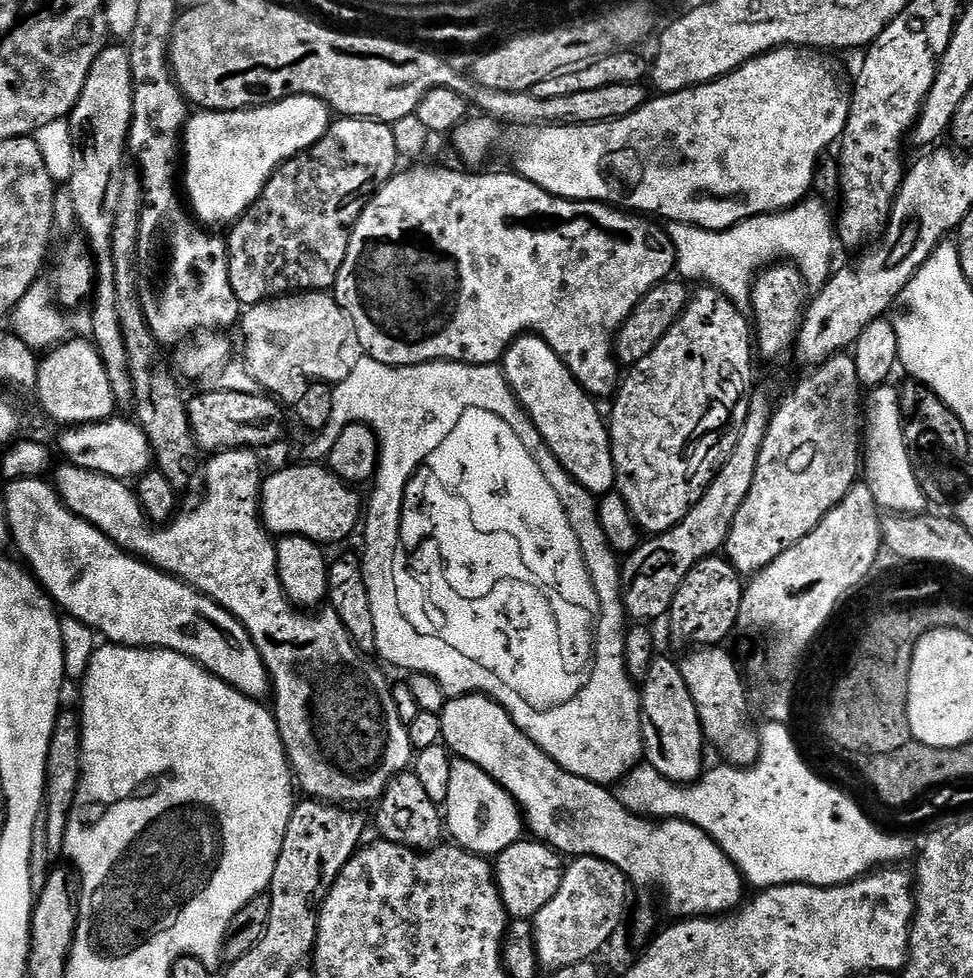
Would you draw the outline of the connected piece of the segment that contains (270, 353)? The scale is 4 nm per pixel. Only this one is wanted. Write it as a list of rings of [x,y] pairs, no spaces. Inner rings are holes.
[[[321,292],[290,294],[249,307],[241,317],[246,342],[246,366],[265,393],[294,406],[312,381],[335,386],[357,369],[365,355],[357,326],[343,305]]]

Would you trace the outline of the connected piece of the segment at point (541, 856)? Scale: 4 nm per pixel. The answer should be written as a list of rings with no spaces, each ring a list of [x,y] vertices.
[[[521,838],[516,844],[504,849],[494,860],[496,885],[500,891],[502,902],[506,906],[512,920],[532,920],[558,894],[558,886],[562,886],[562,878],[566,860],[555,848],[535,838]]]

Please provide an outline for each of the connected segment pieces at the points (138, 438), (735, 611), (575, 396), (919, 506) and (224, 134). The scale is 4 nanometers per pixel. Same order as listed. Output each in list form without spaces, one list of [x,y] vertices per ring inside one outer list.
[[[113,418],[98,424],[72,426],[61,431],[64,432],[60,436],[63,459],[82,470],[106,474],[115,480],[135,481],[153,467],[154,453],[143,428],[139,423],[129,420]]]
[[[723,555],[708,556],[696,564],[682,586],[678,586],[678,594],[672,603],[670,621],[673,642],[683,650],[723,645],[724,639],[737,631],[745,587],[741,573]]]
[[[525,334],[515,340],[508,348],[502,361],[504,377],[508,379],[512,392],[520,400],[520,405],[528,413],[534,422],[538,434],[542,434],[544,445],[554,454],[554,458],[572,476],[576,483],[599,498],[608,495],[616,486],[616,471],[614,470],[614,458],[612,457],[612,437],[609,425],[600,417],[596,409],[597,401],[585,392],[584,387],[570,374],[570,370],[550,350],[550,346],[538,336]]]
[[[881,386],[871,389],[869,396],[872,397],[866,400],[866,423],[862,428],[862,472],[866,482],[881,509],[892,514],[923,513],[926,497],[920,489],[918,472],[914,464],[912,468],[908,444],[904,441],[906,421],[900,414],[900,393],[895,387]]]
[[[293,98],[266,108],[249,108],[247,112],[197,111],[182,137],[182,188],[195,219],[204,226],[235,225],[245,215],[243,212],[265,195],[268,179],[275,174],[276,167],[314,147],[327,134],[328,127],[330,132],[332,119],[328,105],[311,98]]]

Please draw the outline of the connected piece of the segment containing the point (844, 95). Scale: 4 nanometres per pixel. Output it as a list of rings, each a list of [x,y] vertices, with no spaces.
[[[775,48],[773,52],[765,52],[763,56],[755,56],[747,60],[741,68],[721,76],[718,80],[711,80],[684,92],[660,94],[649,99],[648,103],[621,120],[611,120],[601,124],[579,124],[578,126],[556,126],[554,128],[535,129],[520,144],[516,152],[516,164],[519,175],[532,180],[539,188],[555,196],[567,200],[594,200],[613,205],[621,210],[631,210],[636,214],[647,214],[661,221],[675,222],[678,224],[692,224],[696,228],[708,228],[712,232],[722,232],[725,228],[733,228],[744,220],[755,216],[769,216],[772,212],[783,212],[793,208],[813,191],[813,180],[816,176],[816,166],[829,150],[844,134],[844,127],[850,118],[852,105],[853,85],[850,76],[844,73],[844,68],[836,60],[831,60],[831,55],[811,48]]]

